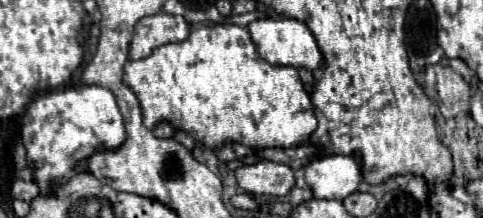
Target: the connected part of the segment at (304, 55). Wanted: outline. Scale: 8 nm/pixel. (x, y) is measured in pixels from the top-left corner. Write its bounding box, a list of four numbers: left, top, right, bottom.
[247,18,323,70]

